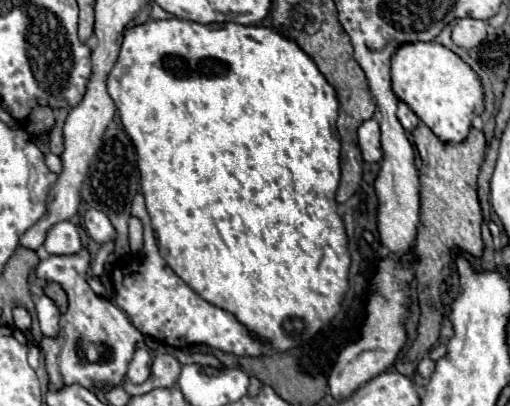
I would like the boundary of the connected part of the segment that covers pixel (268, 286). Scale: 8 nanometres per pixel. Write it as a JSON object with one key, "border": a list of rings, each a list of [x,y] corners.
{"border":[[[148,20],[124,34],[118,62],[108,76],[108,94],[118,106],[126,134],[132,138],[138,152],[140,184],[146,198],[146,208],[152,218],[152,228],[158,238],[160,254],[168,266],[206,302],[230,312],[248,328],[250,336],[266,348],[290,350],[312,340],[338,312],[348,292],[348,236],[336,208],[336,188],[340,182],[340,140],[336,130],[338,100],[334,88],[318,70],[314,60],[298,48],[296,42],[282,38],[264,26],[198,24],[190,20]]]}

